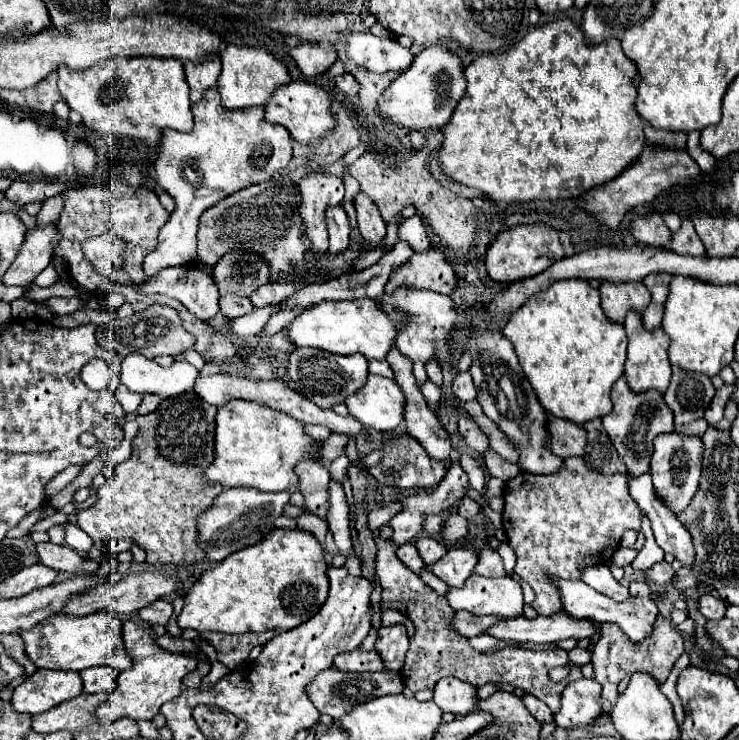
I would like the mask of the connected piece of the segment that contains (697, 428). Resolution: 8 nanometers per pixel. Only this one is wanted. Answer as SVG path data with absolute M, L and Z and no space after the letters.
M704 419L694 421L694 425L684 425L682 429L678 429L678 427L676 427L676 431L678 431L678 433L690 433L690 435L698 435L698 437L702 437L702 435L706 433L706 429L708 429L708 423L706 423Z

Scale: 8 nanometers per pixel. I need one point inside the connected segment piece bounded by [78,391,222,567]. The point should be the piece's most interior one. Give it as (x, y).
(155, 500)

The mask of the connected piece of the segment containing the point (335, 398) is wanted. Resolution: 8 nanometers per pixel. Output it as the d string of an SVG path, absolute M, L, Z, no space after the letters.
M300 347L290 353L288 377L294 381L296 391L314 401L322 409L332 409L336 403L344 403L346 397L354 395L366 385L368 361L360 353L356 355L334 355L314 347Z

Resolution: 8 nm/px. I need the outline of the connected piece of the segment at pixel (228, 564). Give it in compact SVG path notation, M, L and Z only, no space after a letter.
M270 531L258 545L242 549L226 557L212 569L206 569L200 579L184 595L184 607L178 615L180 629L196 629L204 641L208 641L216 653L218 661L224 663L230 671L246 663L248 653L256 645L266 645L272 637L290 631L308 619L312 619L326 601L328 595L328 577L326 577L324 549L316 537L308 531Z

